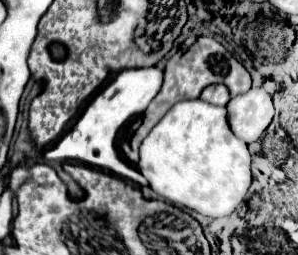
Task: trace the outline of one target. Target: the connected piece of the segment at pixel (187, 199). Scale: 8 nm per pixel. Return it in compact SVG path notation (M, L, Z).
M189 99L171 107L145 137L139 147L137 169L149 181L149 187L171 205L207 217L225 217L249 197L249 163L247 145L231 133L225 107Z

